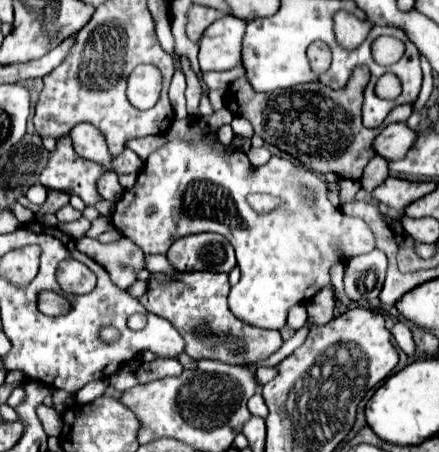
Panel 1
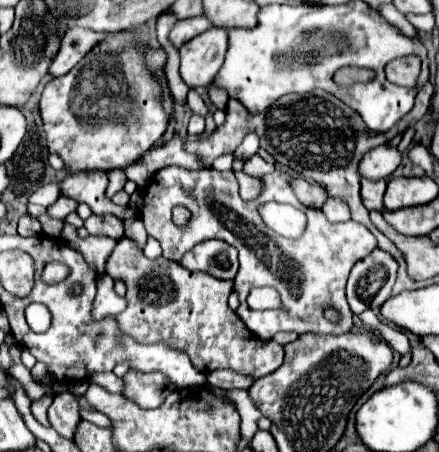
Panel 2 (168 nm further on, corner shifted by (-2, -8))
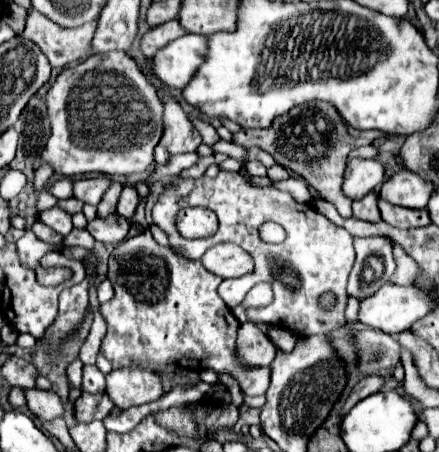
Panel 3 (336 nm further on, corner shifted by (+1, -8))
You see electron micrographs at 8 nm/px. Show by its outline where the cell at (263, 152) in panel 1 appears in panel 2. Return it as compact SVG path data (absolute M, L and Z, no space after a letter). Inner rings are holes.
M251 156L251 158L245 162L245 166L243 166L243 172L249 174L249 176L253 176L253 178L261 178L261 176L273 172L273 170L275 170L275 166L269 164L269 162L265 162L265 160L259 158L259 156Z

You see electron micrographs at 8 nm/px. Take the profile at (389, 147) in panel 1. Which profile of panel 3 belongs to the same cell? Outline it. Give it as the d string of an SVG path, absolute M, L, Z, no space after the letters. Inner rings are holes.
M354 158L346 166L342 192L350 200L362 200L368 192L376 190L382 182L384 182L384 168L378 160Z

